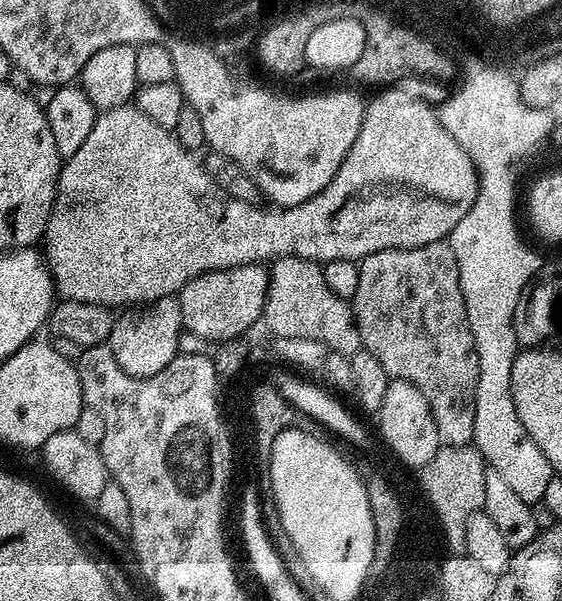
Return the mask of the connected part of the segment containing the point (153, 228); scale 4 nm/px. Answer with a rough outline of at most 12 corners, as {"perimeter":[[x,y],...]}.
{"perimeter":[[368,99],[298,206],[227,196],[136,105],[64,159],[56,293],[110,308],[212,270],[444,242],[477,167]]}

